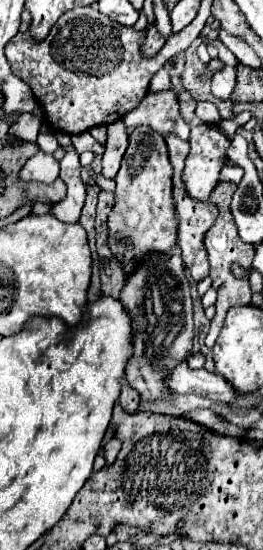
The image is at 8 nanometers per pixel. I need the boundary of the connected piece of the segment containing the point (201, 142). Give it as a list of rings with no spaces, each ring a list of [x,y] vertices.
[[[199,124],[191,128],[189,146],[191,150],[181,174],[183,188],[193,200],[207,200],[211,188],[219,182],[229,140],[215,124]]]

